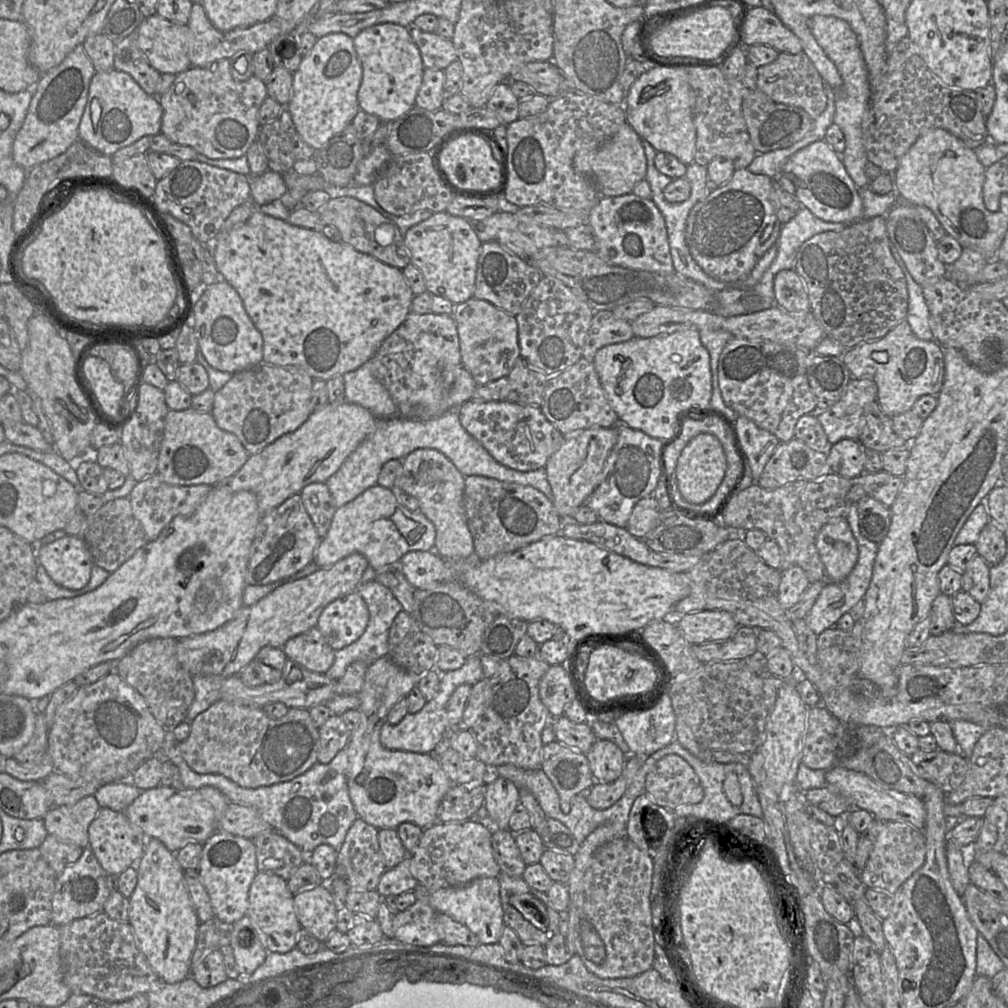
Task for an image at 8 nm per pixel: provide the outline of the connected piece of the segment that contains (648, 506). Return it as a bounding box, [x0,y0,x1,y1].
[626,496,661,539]

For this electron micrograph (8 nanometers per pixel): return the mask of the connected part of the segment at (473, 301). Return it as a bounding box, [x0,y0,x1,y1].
[452,297,520,385]

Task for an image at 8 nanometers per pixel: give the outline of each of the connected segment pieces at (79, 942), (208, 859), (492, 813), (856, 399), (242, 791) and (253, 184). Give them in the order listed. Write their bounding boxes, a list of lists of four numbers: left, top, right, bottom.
[[58,912,160,1002],[198,831,259,925],[483,777,519,830],[817,379,878,444],[160,731,358,855],[249,170,288,207]]

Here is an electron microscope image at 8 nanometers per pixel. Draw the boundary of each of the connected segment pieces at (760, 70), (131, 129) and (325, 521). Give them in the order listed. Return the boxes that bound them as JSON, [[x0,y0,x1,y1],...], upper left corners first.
[[757,52,828,119],[78,71,163,156],[299,482,337,537]]

